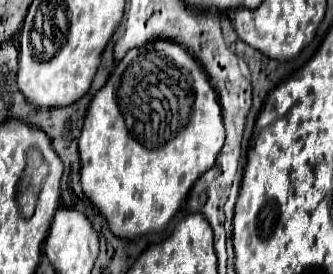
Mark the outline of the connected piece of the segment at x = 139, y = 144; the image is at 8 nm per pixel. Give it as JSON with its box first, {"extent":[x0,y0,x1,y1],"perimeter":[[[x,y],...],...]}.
{"extent":[78,40,222,238],"perimeter":[[[156,40],[150,48],[132,50],[130,64],[126,68],[114,68],[106,84],[90,102],[78,138],[82,190],[100,214],[106,216],[108,226],[116,236],[136,238],[148,232],[162,232],[198,176],[212,168],[222,144],[222,108],[204,68],[200,68],[198,60],[182,44]]]}

